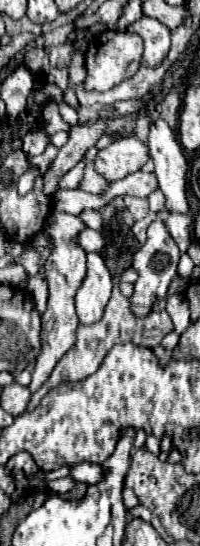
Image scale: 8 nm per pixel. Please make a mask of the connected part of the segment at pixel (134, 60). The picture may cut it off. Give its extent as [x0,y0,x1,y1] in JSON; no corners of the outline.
[86,31,142,91]

